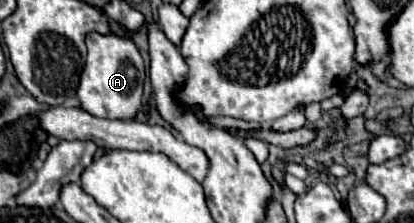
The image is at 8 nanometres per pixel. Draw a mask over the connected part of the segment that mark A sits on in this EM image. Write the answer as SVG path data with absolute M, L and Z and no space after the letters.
M88 33L86 35L88 57L80 73L78 99L80 107L96 117L108 119L134 119L142 107L142 83L144 83L144 59L128 35L116 33Z

